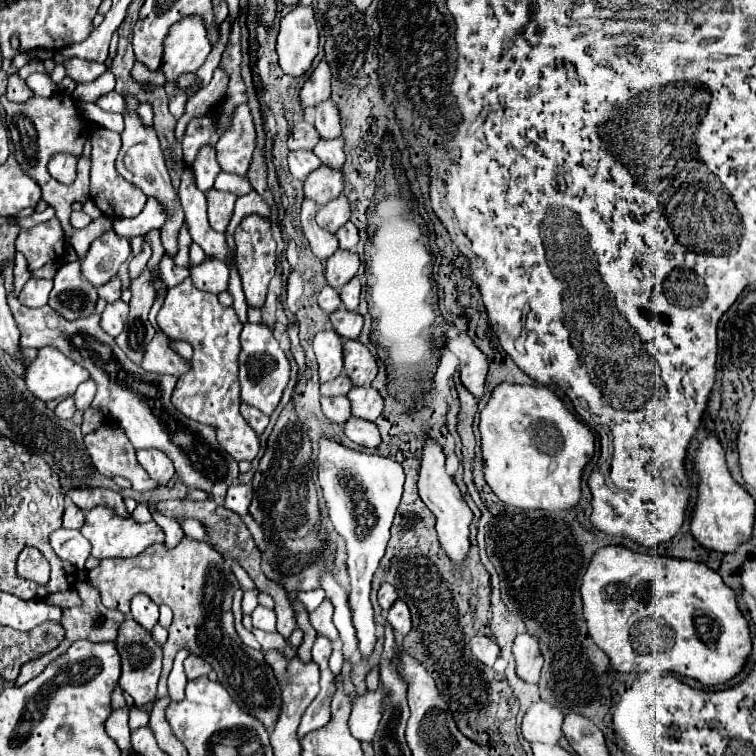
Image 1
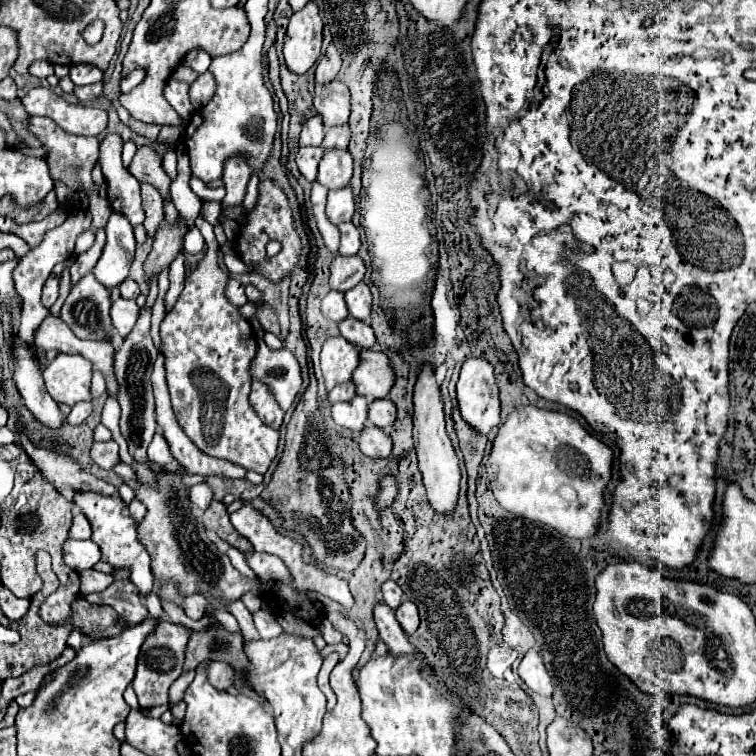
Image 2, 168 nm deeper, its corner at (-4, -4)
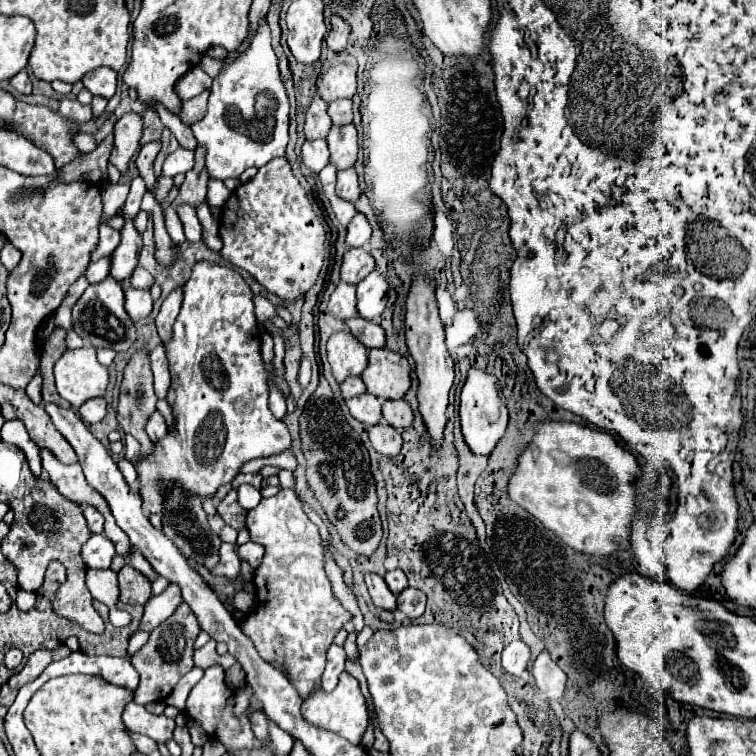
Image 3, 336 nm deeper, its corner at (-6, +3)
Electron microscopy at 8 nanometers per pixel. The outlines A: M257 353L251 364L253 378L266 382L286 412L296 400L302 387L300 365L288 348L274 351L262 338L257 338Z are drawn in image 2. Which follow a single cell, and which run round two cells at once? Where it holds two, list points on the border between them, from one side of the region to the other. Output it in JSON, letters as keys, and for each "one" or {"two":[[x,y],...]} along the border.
{"A":"one"}

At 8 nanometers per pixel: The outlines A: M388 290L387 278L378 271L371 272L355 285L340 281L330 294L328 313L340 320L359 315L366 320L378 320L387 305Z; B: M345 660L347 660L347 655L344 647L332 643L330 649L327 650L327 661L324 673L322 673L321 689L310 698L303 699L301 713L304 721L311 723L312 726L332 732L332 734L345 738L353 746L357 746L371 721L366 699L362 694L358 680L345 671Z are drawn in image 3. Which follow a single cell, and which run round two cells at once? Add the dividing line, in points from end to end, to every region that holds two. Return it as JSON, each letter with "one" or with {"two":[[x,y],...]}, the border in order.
{"A":{"two":[[355,285],[356,300],[358,315]]},"B":{"two":[[344,671],[339,675],[338,681],[332,690],[321,689]]}}

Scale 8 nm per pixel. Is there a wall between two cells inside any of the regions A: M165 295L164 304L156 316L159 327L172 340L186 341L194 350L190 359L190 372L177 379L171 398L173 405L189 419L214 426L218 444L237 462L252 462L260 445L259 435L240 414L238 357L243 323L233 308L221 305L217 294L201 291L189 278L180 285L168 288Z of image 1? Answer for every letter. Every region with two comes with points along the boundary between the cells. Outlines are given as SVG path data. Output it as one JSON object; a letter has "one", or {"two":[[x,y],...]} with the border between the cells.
{"A":"one"}

